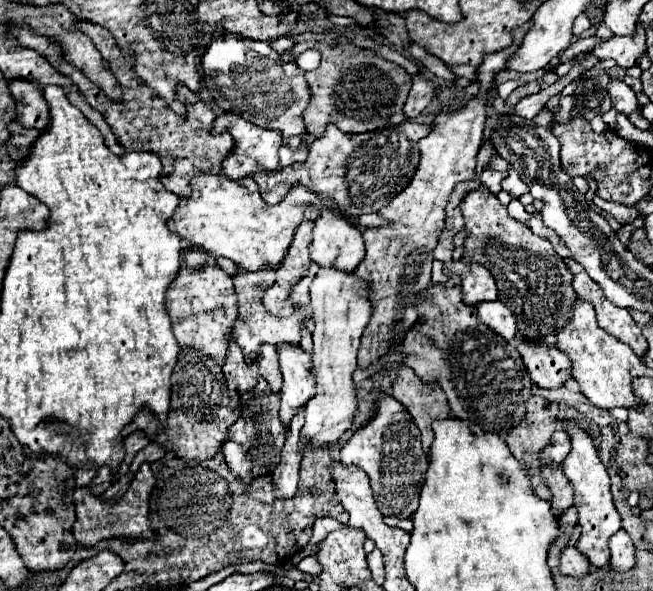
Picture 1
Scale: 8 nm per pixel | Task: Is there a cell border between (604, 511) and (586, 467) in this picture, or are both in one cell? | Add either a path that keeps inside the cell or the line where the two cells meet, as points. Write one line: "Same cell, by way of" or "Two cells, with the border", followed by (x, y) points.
Same cell, by way of (594, 490)

